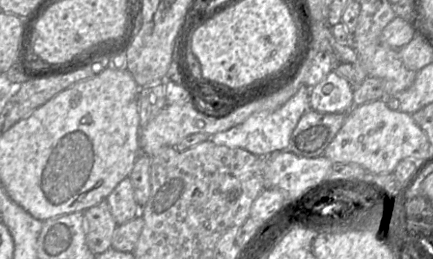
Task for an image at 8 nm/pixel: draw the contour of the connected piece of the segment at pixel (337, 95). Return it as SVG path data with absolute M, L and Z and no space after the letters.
M331 71L309 91L310 108L319 113L347 114L353 106L353 87Z

